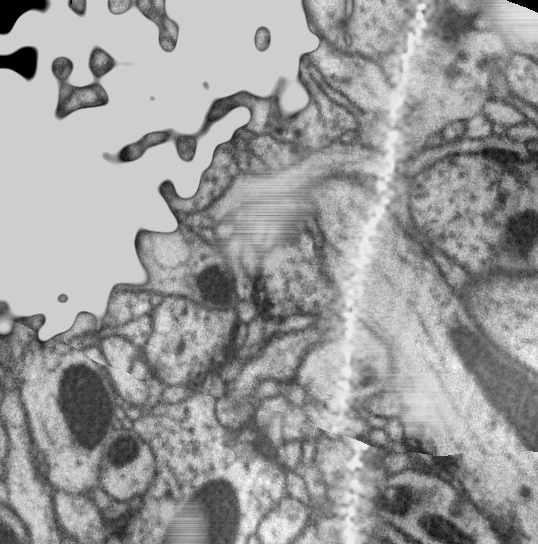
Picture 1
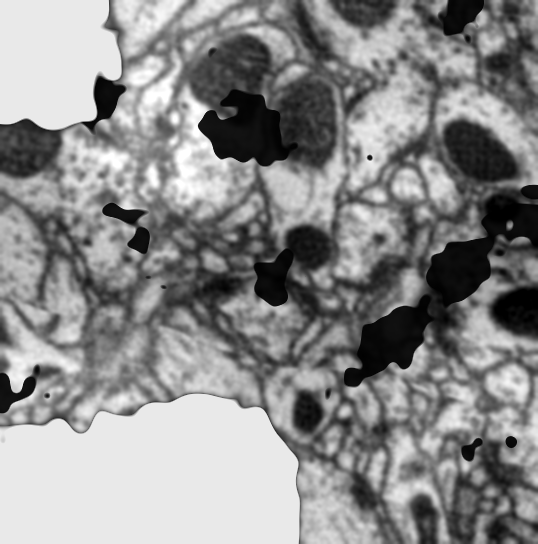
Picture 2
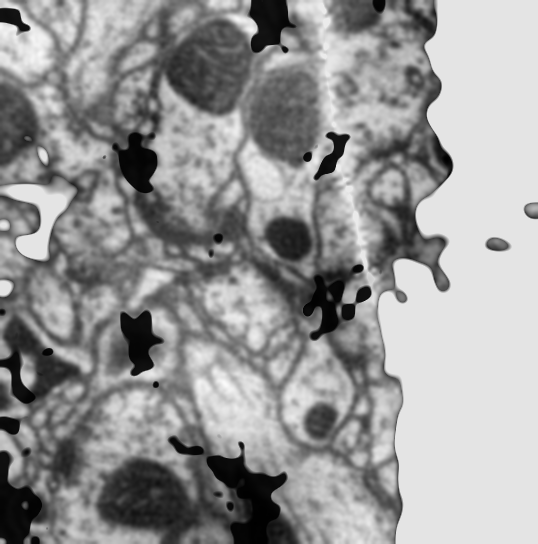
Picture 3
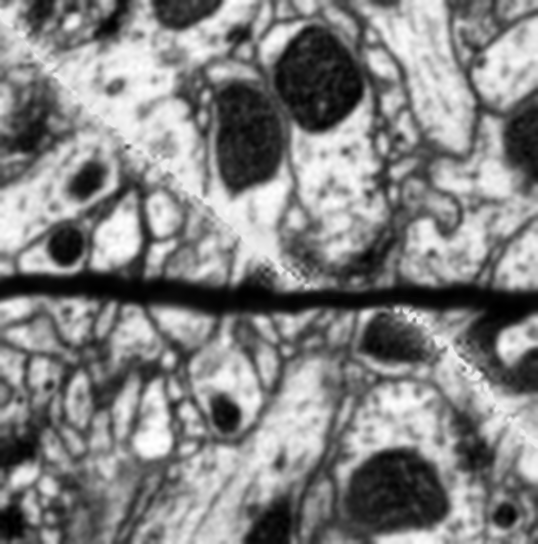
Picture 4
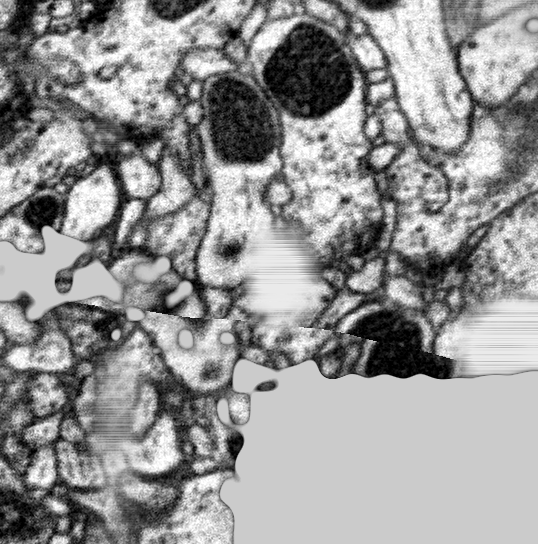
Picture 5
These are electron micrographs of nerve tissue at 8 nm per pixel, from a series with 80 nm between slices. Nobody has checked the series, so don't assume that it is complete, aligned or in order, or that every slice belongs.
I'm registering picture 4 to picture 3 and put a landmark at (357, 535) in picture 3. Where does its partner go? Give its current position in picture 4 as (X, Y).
(184, 532)

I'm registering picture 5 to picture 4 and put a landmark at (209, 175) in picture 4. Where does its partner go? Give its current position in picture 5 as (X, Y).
(199, 153)

